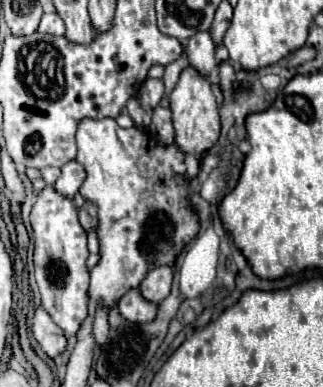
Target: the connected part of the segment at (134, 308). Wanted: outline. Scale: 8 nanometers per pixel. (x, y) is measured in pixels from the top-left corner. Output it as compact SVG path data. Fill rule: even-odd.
M129 290L119 302L119 312L129 322L153 322L157 314L157 306L145 302L139 290Z

